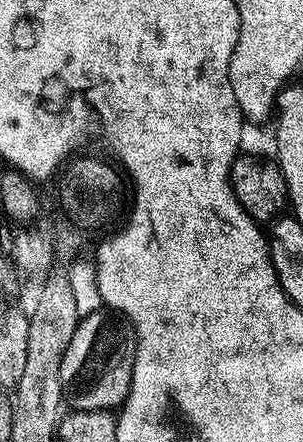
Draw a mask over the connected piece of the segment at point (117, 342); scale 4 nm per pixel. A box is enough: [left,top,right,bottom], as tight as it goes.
[58,310,135,412]

